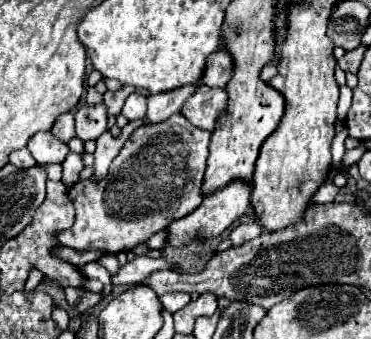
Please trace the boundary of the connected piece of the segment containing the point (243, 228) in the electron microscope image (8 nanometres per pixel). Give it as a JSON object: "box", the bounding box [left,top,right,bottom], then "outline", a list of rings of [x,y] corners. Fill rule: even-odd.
{"box":[230,222,262,246],"outline":[[[244,222],[244,224],[238,224],[238,226],[232,228],[232,232],[230,232],[230,242],[232,242],[234,246],[240,246],[240,244],[244,244],[244,242],[260,236],[260,232],[262,232],[260,224],[256,224],[256,222]]]}

